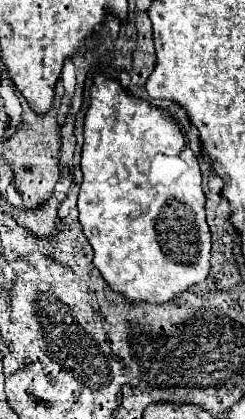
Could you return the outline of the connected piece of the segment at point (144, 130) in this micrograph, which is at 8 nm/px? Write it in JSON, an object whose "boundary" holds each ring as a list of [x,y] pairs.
{"boundary":[[[97,75],[95,83],[91,87],[91,107],[85,115],[85,143],[83,143],[83,153],[81,153],[81,171],[83,171],[83,183],[81,183],[81,191],[79,191],[79,221],[83,225],[85,237],[89,239],[91,247],[95,251],[93,265],[99,269],[103,279],[117,293],[121,293],[131,303],[143,301],[143,303],[161,305],[161,303],[169,303],[171,299],[175,299],[175,295],[181,295],[183,291],[191,289],[193,285],[201,283],[203,279],[207,279],[209,269],[211,269],[211,263],[209,263],[211,233],[209,233],[209,225],[205,221],[205,193],[201,189],[201,171],[199,171],[195,153],[189,149],[179,125],[175,123],[175,119],[171,117],[169,111],[159,109],[147,101],[141,101],[141,99],[129,95],[127,91],[123,91],[119,81]]]}

